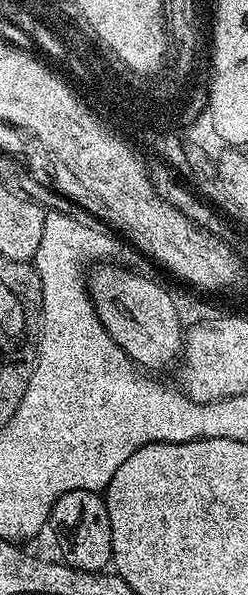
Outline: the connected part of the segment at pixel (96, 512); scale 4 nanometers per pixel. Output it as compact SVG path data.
M73 490L56 500L50 513L49 529L54 529L54 538L62 549L61 561L81 570L102 572L111 565L112 524L108 520L105 497L92 490Z

